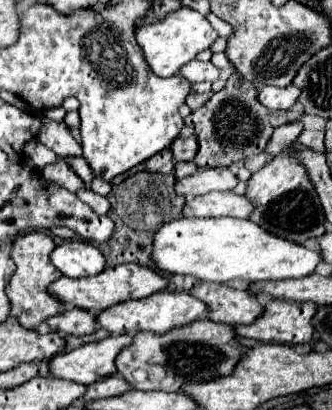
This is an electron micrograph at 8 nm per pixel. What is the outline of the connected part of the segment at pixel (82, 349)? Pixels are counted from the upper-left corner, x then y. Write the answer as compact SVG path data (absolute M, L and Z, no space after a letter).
M110 335L98 343L84 343L50 361L50 373L82 385L96 383L116 373L118 353L132 345L132 335Z

